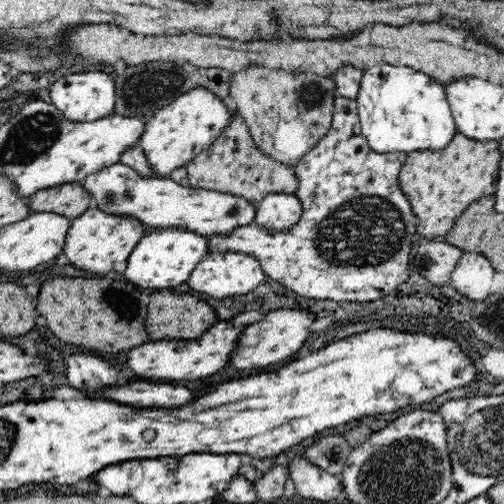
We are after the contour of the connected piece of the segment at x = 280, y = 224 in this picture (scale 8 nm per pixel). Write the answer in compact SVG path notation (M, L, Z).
M268 194L256 206L253 227L274 234L296 224L301 214L300 199L294 194Z

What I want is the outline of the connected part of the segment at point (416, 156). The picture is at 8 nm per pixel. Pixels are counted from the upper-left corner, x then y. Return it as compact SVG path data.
M457 133L452 143L444 150L438 150L438 152L414 151L407 154L407 159L404 166L400 168L398 177L400 189L410 201L412 212L416 215L416 240L420 238L442 239L452 230L456 219L472 202L495 194L498 166L502 159L498 146L499 142L471 141L466 136Z

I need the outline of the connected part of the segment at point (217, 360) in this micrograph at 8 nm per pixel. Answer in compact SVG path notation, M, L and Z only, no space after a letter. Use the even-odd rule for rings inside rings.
M218 319L210 330L199 339L161 340L142 343L128 352L128 367L140 380L164 382L164 380L196 380L206 378L220 368L227 368L230 352L244 327L232 328L230 322Z

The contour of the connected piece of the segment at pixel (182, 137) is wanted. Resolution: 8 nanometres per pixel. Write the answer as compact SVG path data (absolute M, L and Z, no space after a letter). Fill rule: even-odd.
M194 88L146 120L139 146L150 171L158 179L168 179L174 170L185 167L200 152L207 150L230 125L233 109L225 96L214 95L204 88Z

